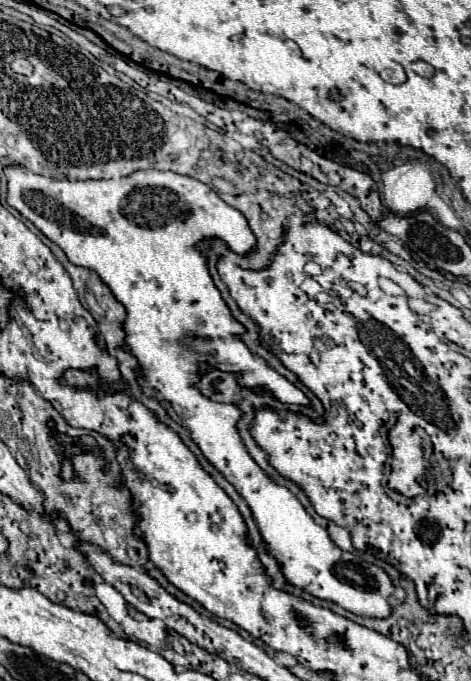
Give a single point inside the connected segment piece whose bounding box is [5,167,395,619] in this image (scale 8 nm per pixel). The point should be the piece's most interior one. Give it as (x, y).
(139, 234)

